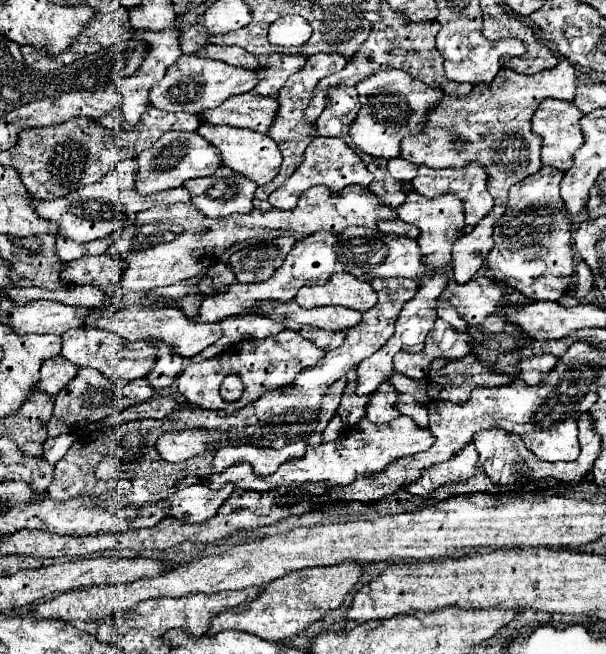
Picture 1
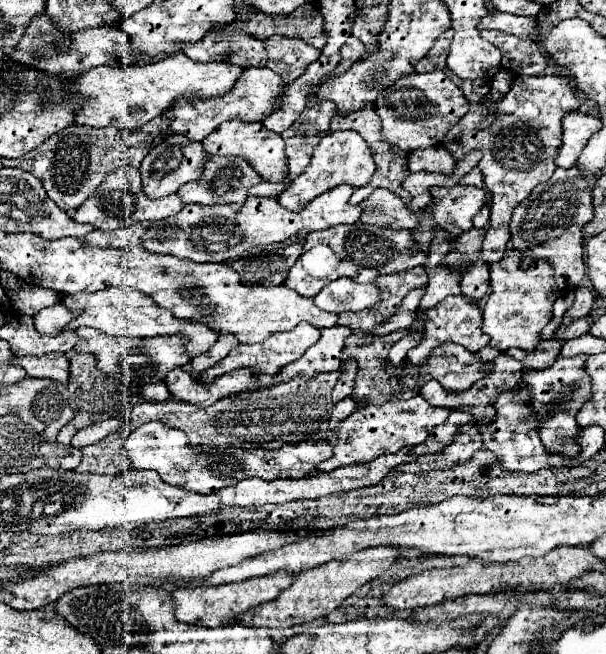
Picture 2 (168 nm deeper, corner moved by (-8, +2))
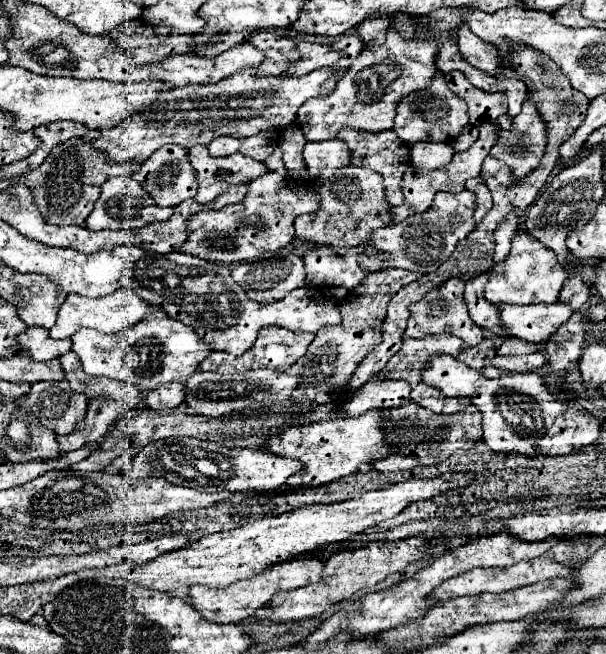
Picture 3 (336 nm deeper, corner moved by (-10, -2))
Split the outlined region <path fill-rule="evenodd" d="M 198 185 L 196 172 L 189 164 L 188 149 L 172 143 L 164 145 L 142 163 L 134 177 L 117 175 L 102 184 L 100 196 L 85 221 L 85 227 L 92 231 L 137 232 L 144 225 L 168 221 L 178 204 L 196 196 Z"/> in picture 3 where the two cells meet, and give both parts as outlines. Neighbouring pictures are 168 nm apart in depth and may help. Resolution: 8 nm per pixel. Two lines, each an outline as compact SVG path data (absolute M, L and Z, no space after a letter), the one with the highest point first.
M172 143L155 150L133 178L160 207L176 207L184 200L193 199L199 185L196 172L189 164L188 149Z
M123 175L108 178L101 186L101 193L94 203L92 212L85 221L88 230L125 230L137 232L144 225L168 221L175 212L175 207L160 207L153 198L145 192L144 188L133 177Z

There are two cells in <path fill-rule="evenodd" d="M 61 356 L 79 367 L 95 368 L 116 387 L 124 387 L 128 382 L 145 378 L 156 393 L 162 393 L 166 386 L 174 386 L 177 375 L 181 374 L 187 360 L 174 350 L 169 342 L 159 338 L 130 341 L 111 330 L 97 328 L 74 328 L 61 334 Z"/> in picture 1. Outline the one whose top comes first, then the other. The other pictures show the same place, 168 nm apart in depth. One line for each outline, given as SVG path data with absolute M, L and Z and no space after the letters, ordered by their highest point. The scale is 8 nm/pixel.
M74 328L61 334L61 356L79 367L95 368L116 387L124 387L128 382L145 378L152 371L157 350L145 340L130 341L111 330L97 328Z
M145 338L145 342L157 350L152 371L146 375L145 379L156 393L162 393L166 391L162 388L170 384L174 386L175 379L183 372L187 360L177 354L169 342L164 342L159 338Z

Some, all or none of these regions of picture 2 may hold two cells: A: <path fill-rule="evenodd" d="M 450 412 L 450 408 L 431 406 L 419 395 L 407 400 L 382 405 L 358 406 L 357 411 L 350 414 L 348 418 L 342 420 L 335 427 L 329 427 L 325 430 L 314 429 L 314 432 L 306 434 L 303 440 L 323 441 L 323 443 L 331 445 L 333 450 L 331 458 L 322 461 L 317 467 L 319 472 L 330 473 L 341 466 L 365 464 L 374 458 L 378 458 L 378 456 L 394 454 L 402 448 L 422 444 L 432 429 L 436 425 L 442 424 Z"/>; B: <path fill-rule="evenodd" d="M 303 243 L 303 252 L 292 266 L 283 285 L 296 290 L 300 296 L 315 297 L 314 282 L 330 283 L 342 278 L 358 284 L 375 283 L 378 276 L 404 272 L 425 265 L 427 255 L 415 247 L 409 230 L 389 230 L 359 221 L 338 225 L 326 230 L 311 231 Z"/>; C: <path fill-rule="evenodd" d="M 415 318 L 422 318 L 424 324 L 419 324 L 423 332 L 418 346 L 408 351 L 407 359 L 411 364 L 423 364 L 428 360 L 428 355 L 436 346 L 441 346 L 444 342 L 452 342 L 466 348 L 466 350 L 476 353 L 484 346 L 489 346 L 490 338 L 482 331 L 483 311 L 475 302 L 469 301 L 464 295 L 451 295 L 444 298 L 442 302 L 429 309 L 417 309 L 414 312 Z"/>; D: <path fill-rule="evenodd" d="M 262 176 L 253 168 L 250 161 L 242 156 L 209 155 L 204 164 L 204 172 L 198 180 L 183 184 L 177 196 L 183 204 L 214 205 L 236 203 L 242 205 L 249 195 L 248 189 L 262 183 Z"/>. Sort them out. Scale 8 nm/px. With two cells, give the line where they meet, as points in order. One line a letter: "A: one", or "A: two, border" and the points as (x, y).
A: one
B: one
C: one
D: one

